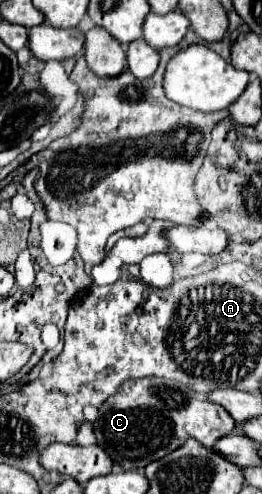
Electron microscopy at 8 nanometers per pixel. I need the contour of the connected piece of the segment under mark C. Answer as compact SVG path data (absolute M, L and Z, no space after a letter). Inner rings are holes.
M159 377L131 379L123 383L123 389L99 407L99 415L93 423L97 445L103 447L115 463L129 471L141 471L147 463L163 459L179 449L185 443L185 435L199 439L207 449L211 449L215 441L233 433L235 425L235 419L231 419L219 403L185 389L185 385Z

